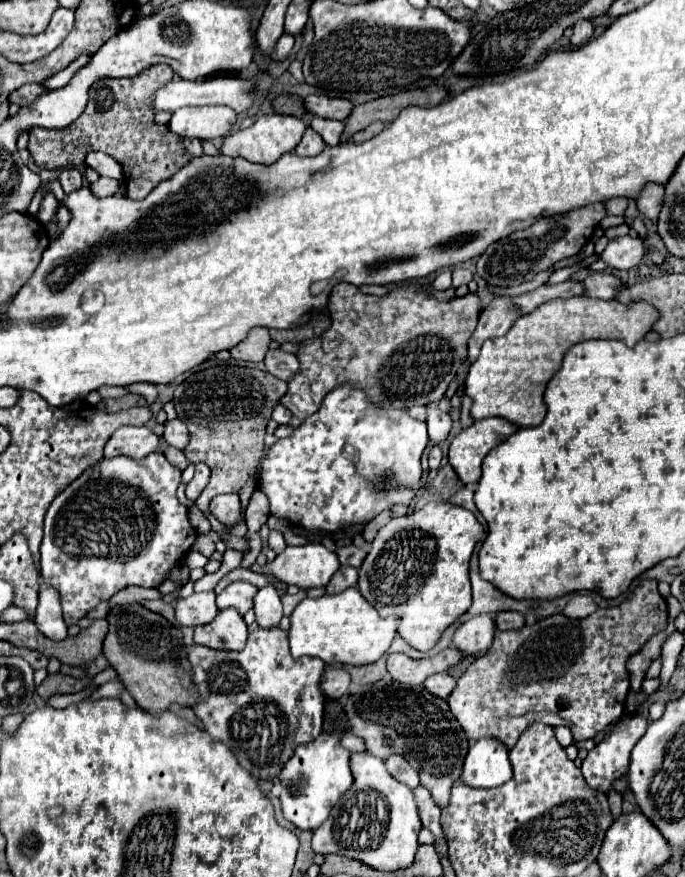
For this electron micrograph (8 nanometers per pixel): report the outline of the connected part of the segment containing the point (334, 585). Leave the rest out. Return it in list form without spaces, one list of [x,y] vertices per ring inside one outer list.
[[[340,567],[336,571],[336,575],[330,579],[330,583],[326,587],[326,593],[328,595],[342,593],[344,589],[354,587],[356,585],[356,579],[358,579],[358,569],[356,567]]]

